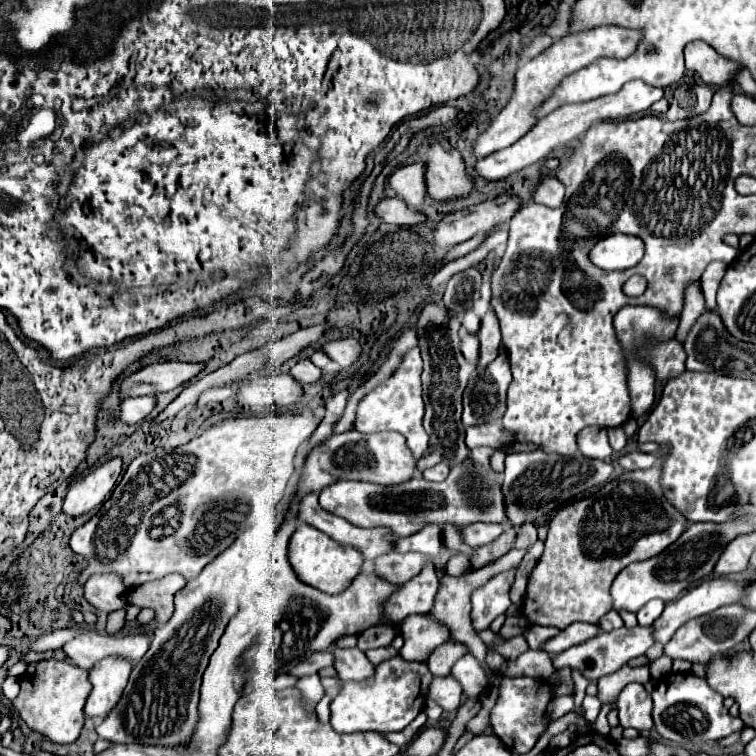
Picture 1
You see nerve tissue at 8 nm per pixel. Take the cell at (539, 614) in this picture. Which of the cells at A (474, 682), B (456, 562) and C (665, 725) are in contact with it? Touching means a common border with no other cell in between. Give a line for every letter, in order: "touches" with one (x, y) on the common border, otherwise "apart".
A: apart
B: apart
C: apart

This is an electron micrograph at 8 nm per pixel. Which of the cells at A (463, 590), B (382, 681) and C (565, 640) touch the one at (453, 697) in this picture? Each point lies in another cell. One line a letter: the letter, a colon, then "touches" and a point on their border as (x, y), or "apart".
A: apart
B: touches (428, 688)
C: apart

